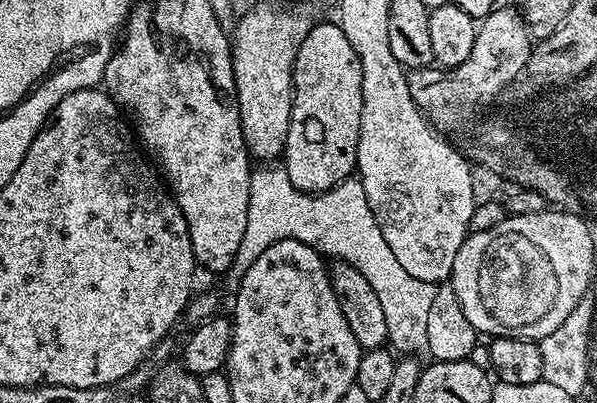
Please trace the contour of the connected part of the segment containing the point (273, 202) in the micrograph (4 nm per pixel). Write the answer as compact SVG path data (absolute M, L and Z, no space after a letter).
M270 165L259 167L262 168L259 171L257 168L250 177L248 225L228 272L230 287L238 288L244 273L252 269L252 261L260 257L263 247L276 245L278 239L300 239L323 256L358 269L372 285L384 309L389 346L395 352L402 351L398 353L406 357L421 356L428 345L428 312L434 300L435 284L409 276L396 261L369 208L362 180L351 177L337 183L330 191L311 193L296 189L285 169L273 171Z

